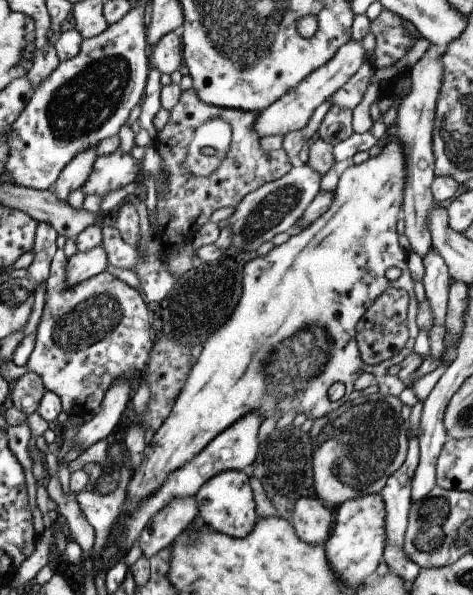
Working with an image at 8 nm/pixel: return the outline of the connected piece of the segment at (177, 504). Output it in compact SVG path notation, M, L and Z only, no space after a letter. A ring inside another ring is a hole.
M180 498L180 500L170 500L157 514L154 514L142 531L139 533L135 545L142 551L142 556L150 559L158 550L166 548L170 542L187 529L197 517L197 506L194 498Z

